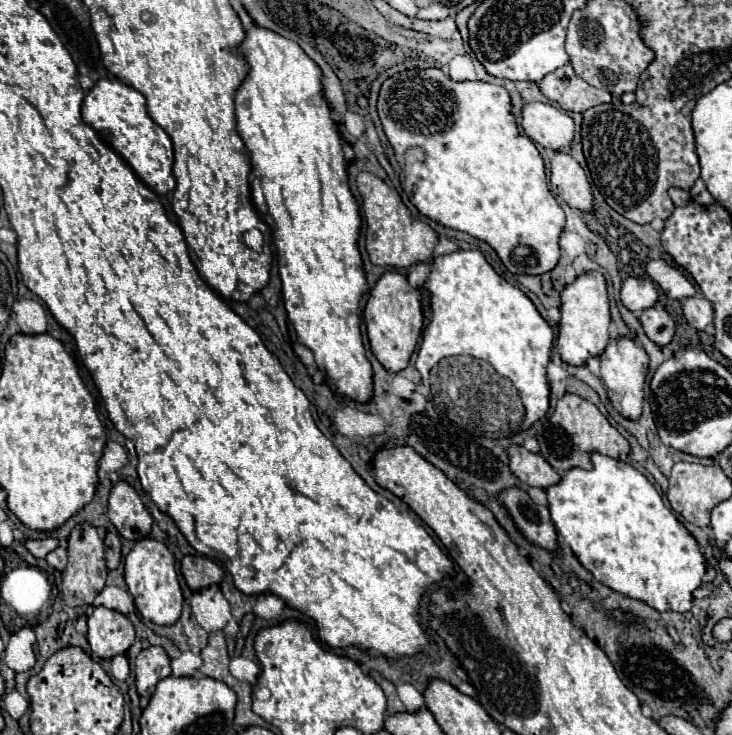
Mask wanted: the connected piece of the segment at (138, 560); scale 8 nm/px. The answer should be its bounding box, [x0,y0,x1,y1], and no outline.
[125,538,183,626]

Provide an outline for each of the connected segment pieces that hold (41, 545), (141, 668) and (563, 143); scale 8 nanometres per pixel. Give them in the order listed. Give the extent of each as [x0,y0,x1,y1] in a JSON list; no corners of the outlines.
[[25,538,59,558],[135,646,171,696],[523,102,573,152]]

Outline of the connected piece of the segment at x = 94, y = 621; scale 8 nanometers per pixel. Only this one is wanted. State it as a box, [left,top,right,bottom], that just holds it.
[87,606,135,658]

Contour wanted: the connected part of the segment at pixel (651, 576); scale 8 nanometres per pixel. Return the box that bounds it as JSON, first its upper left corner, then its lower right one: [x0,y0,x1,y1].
[547,452,707,612]

